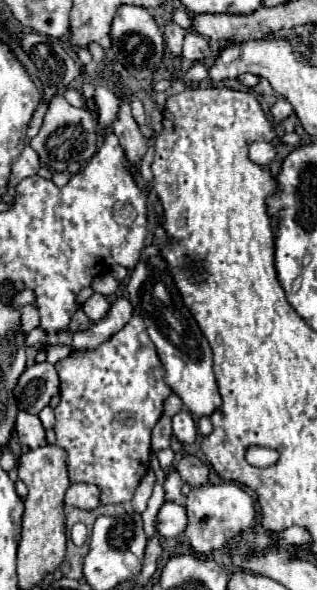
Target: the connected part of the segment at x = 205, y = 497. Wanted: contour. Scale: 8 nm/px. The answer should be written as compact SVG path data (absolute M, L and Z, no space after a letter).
M237 483L193 487L187 493L185 509L187 509L187 527L179 537L179 541L185 543L195 555L203 555L203 557L211 555L213 549L215 551L225 549L233 541L233 537L249 529L255 519L253 497Z

